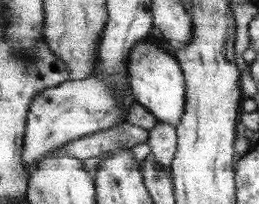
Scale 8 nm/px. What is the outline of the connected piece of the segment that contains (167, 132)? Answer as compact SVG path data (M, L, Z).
M159 123L159 125L150 132L150 143L148 144L155 160L172 172L173 161L176 157L178 147L177 128L168 123Z

